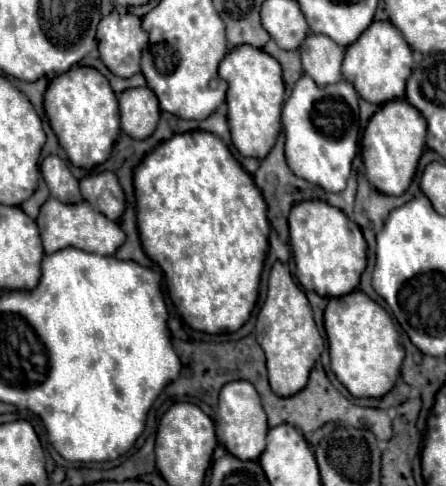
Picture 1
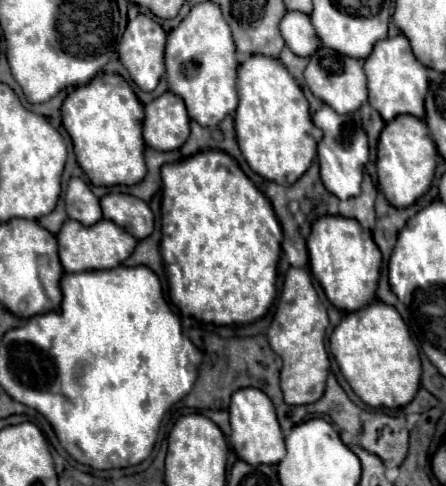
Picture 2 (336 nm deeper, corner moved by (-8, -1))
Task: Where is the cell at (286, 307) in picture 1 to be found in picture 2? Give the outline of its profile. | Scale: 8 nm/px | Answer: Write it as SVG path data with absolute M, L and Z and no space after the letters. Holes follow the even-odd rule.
M290 268L284 278L284 290L276 304L276 314L268 326L268 344L282 358L280 390L286 404L312 404L322 398L328 376L328 354L324 336L328 314L318 302L310 274L304 268Z

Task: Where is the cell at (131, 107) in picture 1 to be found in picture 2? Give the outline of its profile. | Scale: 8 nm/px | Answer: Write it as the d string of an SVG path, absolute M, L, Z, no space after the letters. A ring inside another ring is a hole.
M164 92L144 106L144 142L154 150L178 150L190 134L184 100Z

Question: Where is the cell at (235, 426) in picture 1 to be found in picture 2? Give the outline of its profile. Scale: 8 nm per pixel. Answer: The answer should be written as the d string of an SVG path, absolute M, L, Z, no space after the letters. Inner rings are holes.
M240 388L232 394L230 404L230 446L236 450L238 458L248 464L278 464L286 456L282 430L276 418L272 400L258 388Z

